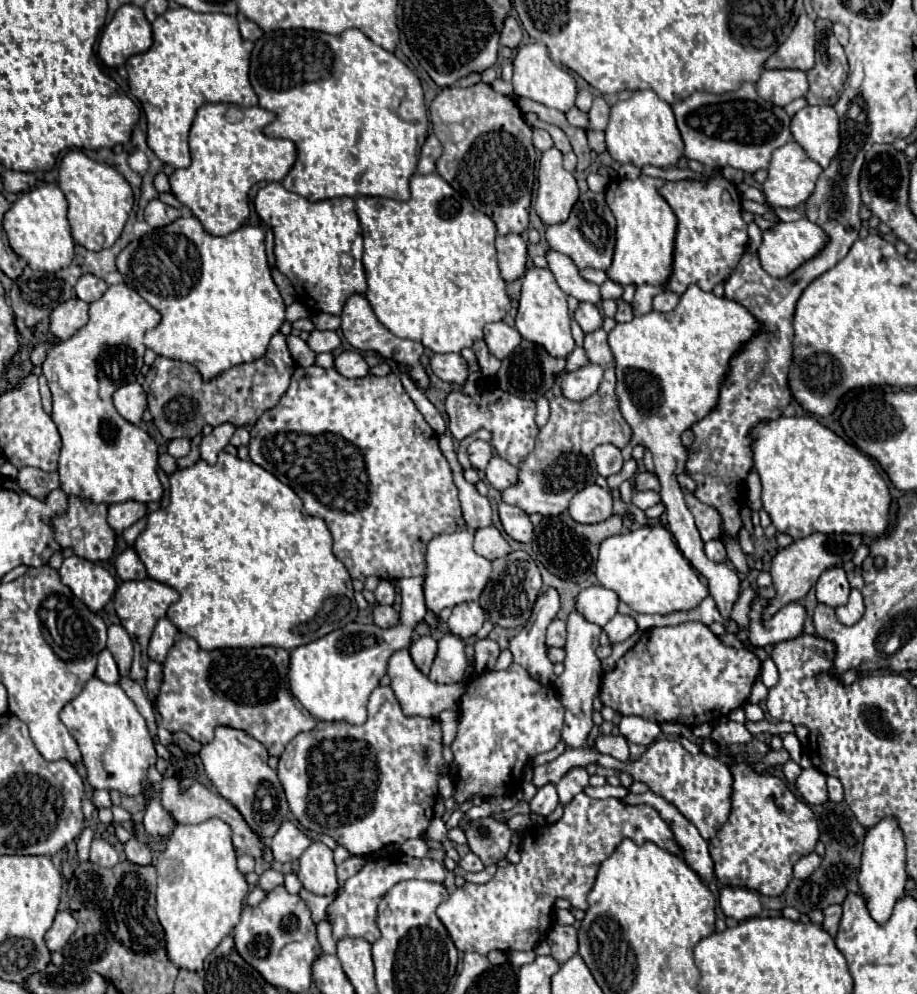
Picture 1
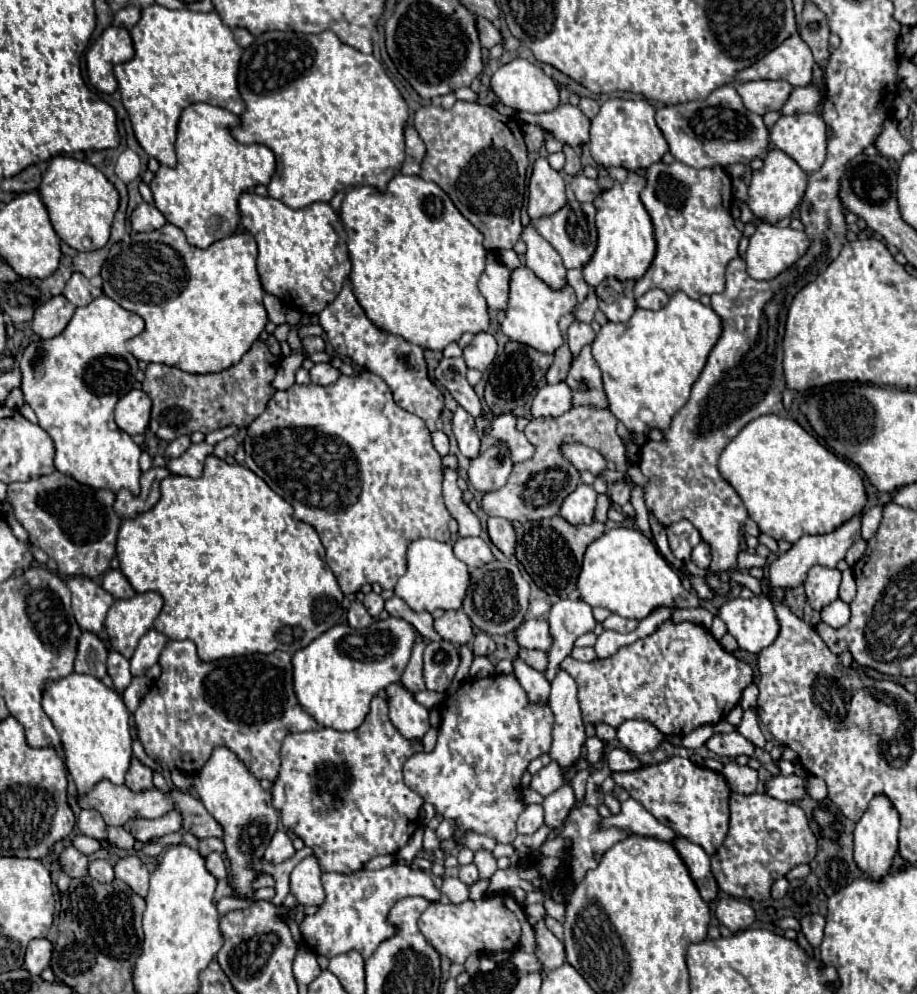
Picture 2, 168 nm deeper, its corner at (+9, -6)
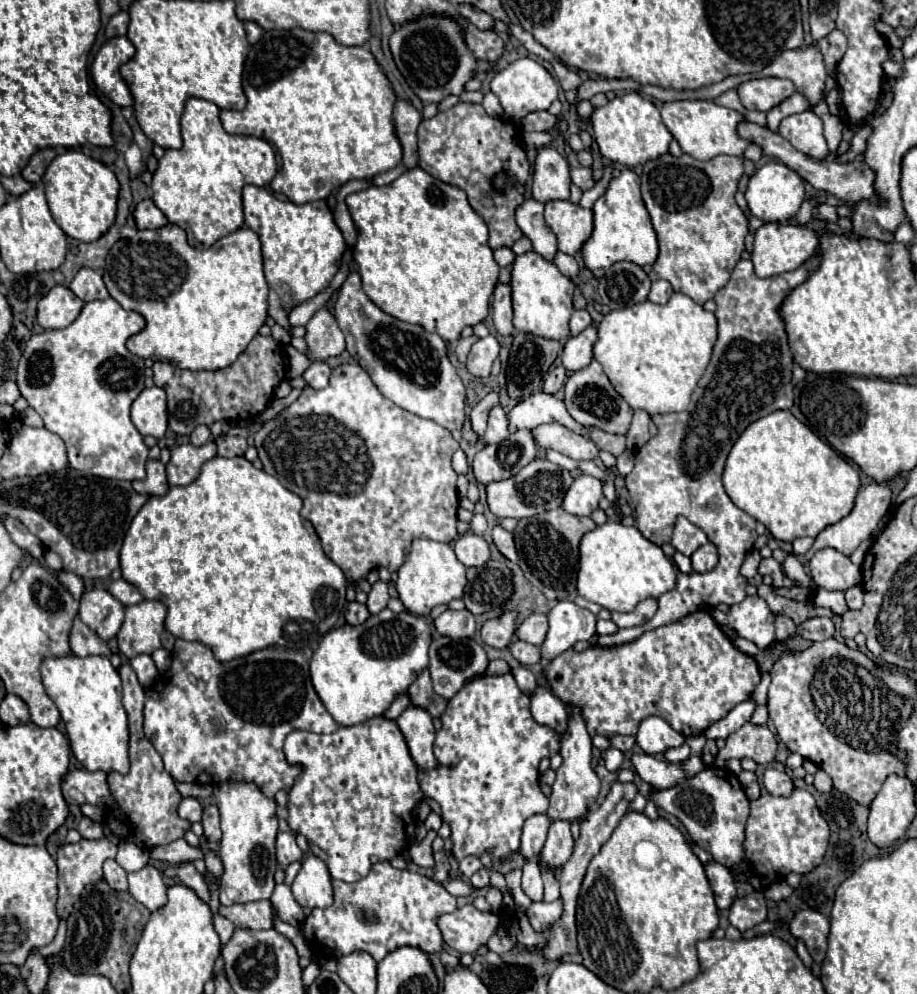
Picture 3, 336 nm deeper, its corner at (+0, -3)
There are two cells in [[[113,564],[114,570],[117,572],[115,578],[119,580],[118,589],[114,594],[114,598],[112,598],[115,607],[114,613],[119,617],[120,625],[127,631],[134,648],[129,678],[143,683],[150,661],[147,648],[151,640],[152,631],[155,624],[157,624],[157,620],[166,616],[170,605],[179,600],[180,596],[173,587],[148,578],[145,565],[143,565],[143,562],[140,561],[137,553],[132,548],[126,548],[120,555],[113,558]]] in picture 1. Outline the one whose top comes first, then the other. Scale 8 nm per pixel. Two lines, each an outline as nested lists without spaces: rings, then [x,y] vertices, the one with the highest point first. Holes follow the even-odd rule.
[[[126,548],[120,555],[113,558],[116,579],[119,582],[138,582],[148,579],[145,565],[140,561],[132,548]]]
[[[144,579],[138,582],[119,582],[118,589],[114,594],[113,605],[114,613],[119,617],[120,625],[127,631],[131,642],[133,642],[134,656],[132,661],[129,678],[140,683],[144,682],[147,675],[147,667],[150,659],[148,658],[147,648],[151,640],[151,634],[157,624],[157,620],[166,616],[167,610],[172,603],[179,600],[179,593],[155,579]]]

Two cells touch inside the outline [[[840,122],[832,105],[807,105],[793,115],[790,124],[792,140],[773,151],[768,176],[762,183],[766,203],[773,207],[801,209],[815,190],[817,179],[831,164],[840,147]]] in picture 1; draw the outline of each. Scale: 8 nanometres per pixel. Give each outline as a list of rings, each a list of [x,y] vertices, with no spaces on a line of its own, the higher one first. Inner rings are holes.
[[[807,105],[793,115],[792,140],[799,143],[808,159],[821,168],[831,164],[840,147],[840,122],[832,105]]]
[[[794,140],[789,141],[773,151],[768,176],[762,183],[762,193],[765,194],[766,203],[773,207],[784,207],[785,209],[801,209],[810,195],[815,190],[817,179],[823,172],[818,163],[808,159],[803,147]]]

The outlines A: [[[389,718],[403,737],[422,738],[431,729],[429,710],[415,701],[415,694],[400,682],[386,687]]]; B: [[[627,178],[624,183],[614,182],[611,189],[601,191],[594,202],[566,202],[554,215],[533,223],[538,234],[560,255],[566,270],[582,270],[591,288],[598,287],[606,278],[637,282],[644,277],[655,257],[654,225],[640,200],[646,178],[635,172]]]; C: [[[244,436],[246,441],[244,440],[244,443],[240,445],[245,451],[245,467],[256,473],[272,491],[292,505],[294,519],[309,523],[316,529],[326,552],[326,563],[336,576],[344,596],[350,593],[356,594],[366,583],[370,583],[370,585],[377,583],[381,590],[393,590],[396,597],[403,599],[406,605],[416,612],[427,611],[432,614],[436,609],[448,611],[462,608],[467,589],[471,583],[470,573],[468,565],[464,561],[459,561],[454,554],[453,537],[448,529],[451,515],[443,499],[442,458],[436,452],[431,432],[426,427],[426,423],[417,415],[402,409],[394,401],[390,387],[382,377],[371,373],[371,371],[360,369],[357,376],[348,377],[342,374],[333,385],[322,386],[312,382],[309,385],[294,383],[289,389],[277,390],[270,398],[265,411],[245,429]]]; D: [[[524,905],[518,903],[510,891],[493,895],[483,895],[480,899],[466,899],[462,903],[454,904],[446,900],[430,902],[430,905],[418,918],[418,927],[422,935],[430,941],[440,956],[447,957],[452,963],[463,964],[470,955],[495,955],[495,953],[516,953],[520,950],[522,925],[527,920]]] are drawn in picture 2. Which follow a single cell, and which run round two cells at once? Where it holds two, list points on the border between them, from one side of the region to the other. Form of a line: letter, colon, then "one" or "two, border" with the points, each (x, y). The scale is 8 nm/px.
A: one
B: two, border (593, 202), (596, 209), (594, 218), (597, 228), (597, 241), (595, 251), (582, 269)
C: two, border (451, 542), (428, 537), (414, 540), (406, 550), (405, 572), (397, 580), (393, 590)
D: one

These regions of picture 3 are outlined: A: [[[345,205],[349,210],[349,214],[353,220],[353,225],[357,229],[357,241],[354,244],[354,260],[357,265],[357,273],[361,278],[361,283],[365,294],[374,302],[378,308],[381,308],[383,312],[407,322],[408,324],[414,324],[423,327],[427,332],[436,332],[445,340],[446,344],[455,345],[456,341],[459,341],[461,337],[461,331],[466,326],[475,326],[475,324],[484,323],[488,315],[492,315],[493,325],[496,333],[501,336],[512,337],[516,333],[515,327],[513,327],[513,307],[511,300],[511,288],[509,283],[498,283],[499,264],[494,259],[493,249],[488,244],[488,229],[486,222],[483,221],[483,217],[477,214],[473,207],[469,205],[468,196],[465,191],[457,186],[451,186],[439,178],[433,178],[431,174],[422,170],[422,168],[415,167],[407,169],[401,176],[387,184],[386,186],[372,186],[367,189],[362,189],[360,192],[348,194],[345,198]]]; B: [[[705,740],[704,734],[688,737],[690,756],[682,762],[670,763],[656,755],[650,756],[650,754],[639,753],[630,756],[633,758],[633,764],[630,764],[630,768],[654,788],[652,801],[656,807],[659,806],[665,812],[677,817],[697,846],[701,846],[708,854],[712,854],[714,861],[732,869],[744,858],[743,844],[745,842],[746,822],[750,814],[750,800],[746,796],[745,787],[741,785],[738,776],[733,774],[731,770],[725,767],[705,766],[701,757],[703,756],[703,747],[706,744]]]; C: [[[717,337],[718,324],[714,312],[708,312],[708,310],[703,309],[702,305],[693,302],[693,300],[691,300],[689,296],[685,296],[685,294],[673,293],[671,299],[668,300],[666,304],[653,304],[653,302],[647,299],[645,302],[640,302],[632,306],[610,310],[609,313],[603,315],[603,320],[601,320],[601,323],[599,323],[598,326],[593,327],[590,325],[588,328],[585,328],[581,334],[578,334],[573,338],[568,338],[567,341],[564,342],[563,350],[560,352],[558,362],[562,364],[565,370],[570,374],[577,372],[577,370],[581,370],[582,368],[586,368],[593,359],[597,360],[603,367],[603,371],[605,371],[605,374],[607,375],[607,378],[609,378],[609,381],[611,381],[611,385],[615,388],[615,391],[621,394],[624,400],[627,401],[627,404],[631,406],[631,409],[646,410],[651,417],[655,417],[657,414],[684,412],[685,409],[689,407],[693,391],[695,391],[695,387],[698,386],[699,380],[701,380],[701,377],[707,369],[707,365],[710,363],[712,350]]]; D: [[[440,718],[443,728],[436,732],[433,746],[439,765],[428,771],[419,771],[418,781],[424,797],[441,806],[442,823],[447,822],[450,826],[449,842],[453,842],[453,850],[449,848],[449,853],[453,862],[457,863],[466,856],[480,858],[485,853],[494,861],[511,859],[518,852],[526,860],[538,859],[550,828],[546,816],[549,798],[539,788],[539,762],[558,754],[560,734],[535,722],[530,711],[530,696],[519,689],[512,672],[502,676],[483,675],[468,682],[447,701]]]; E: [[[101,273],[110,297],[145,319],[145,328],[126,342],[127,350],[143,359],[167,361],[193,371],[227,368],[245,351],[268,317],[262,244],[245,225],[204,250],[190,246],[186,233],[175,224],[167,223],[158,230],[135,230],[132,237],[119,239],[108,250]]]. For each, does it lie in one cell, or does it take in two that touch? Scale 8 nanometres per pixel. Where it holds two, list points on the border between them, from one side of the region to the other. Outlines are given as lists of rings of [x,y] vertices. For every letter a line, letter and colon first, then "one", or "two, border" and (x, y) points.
A: two, border (498, 283), (493, 288), (491, 295), (491, 313)
B: two, border (708, 767), (671, 787), (654, 791)
C: two, border (596, 327), (596, 339), (592, 346), (593, 358)
D: two, border (545, 814), (534, 813), (523, 823), (519, 838), (519, 851)
E: one

